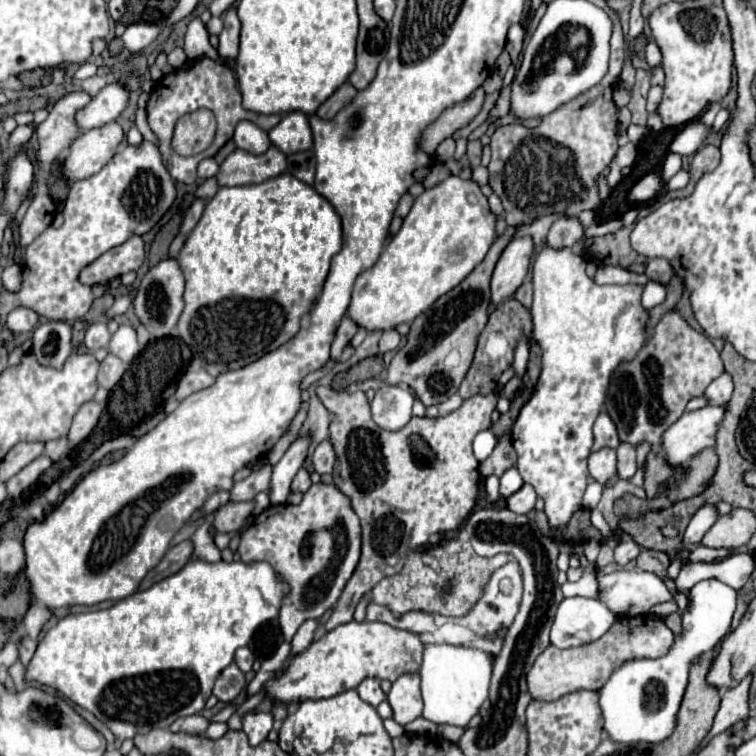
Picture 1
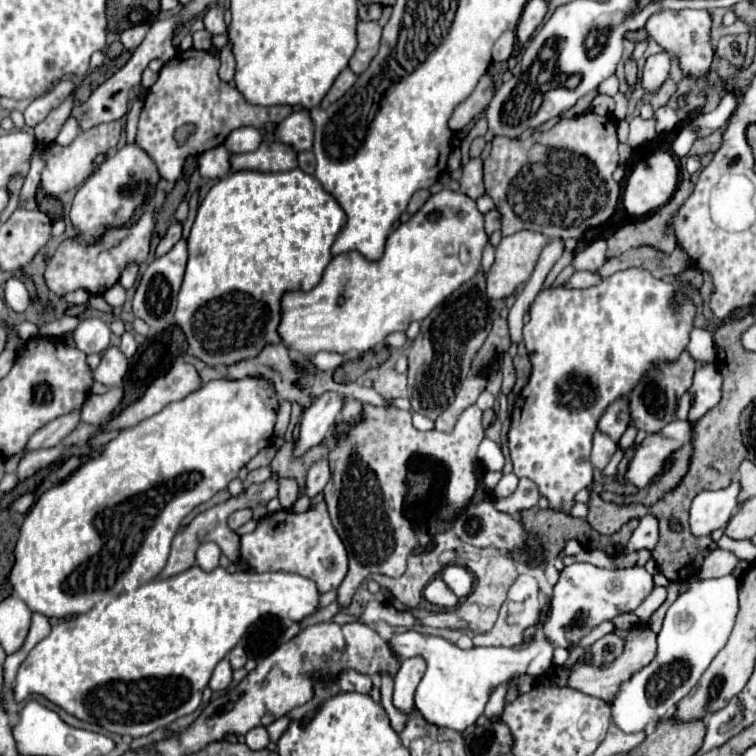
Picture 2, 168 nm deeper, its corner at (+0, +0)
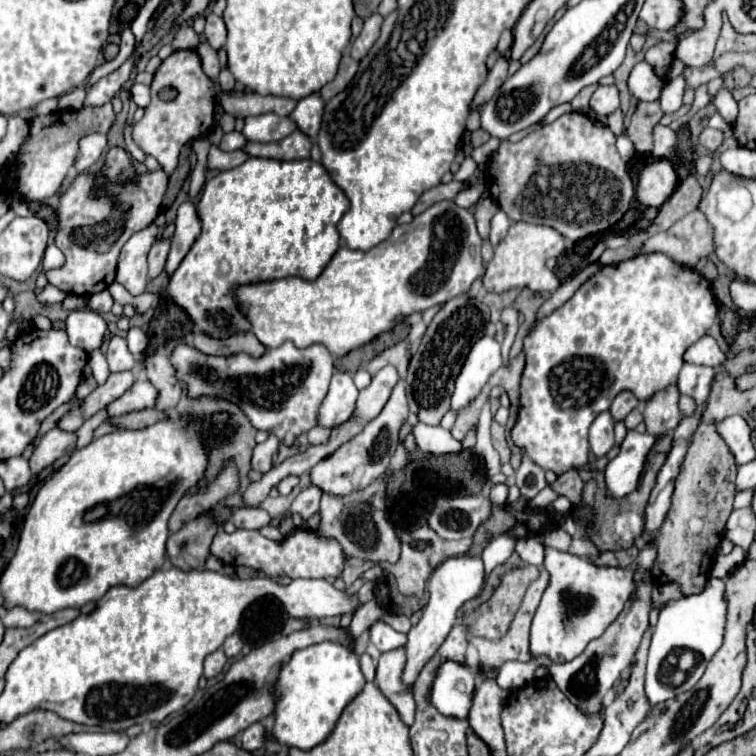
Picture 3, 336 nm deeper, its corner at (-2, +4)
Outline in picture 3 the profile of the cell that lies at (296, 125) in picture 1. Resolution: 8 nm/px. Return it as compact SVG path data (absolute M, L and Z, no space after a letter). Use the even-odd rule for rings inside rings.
M314 92L314 94L298 100L298 106L290 114L290 118L298 124L298 128L306 136L310 136L314 140L320 130L320 124L322 124L322 114L324 114L324 102L320 98L320 92Z

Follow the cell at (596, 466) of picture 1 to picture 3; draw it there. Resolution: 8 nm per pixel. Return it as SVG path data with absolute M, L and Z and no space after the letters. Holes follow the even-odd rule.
M600 412L590 426L590 450L594 456L604 456L614 446L614 420L610 412Z

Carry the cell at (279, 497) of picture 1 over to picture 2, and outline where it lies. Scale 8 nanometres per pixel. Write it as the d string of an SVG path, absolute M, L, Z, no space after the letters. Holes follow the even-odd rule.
M324 392L302 416L300 422L300 434L294 442L294 458L306 454L310 448L318 446L332 424L336 422L336 416L340 414L344 406L344 398L336 392Z

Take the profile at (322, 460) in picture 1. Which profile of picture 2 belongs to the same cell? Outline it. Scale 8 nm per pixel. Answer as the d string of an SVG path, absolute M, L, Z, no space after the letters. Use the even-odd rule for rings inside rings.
M326 458L322 460L316 460L310 470L308 470L308 476L306 476L306 494L310 498L314 498L318 492L324 490L326 482L330 480L330 464Z

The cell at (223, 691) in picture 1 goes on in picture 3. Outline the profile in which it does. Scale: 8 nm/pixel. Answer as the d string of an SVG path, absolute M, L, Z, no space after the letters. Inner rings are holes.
M218 648L216 652L208 654L208 656L206 656L206 660L204 660L204 676L206 676L206 678L214 678L214 676L218 676L218 674L222 672L224 664L226 664L224 650L222 650L222 648Z

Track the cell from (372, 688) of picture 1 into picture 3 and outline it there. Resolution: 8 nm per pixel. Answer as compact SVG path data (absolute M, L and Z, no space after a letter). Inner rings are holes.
M320 642L304 650L296 650L292 658L280 668L278 680L272 688L274 692L274 722L270 734L288 748L312 750L332 734L344 706L360 694L366 680L360 670L358 656L338 644L338 642Z

